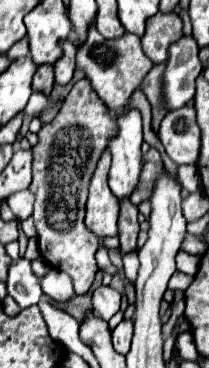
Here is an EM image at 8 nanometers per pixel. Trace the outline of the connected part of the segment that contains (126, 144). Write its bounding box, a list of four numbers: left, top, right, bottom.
[109,108,141,198]

